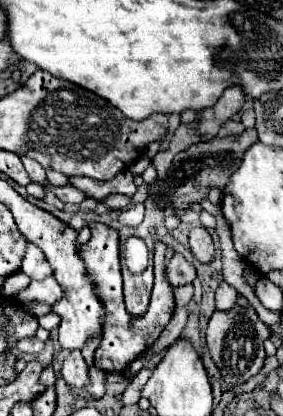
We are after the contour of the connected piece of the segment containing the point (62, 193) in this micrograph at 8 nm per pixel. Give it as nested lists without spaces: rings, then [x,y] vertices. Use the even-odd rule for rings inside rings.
[[[46,180],[44,188],[50,190],[50,192],[54,192],[62,202],[70,202],[70,204],[80,204],[82,200],[88,198],[84,192],[80,192],[78,188],[72,188],[70,184],[66,184],[66,186],[54,186],[54,184],[48,184],[48,180]]]

